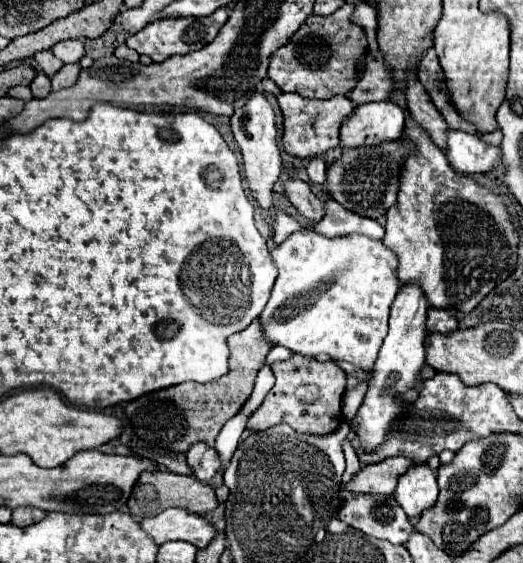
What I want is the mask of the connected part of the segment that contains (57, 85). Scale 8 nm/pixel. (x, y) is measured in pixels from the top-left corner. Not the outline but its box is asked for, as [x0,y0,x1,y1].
[50,63,80,91]

